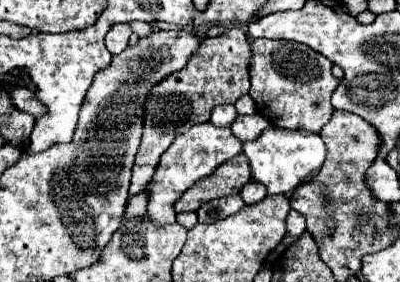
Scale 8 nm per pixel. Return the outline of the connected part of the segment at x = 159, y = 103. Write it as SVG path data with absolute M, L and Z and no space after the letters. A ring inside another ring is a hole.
M232 28L216 38L204 38L182 70L170 74L150 90L144 104L142 144L138 148L136 162L132 168L130 198L148 188L160 156L174 142L176 136L184 134L194 124L208 122L212 108L222 104L234 104L240 96L248 94L250 58L252 58L252 50L250 50L248 36L240 28ZM220 52L224 52L224 56Z

